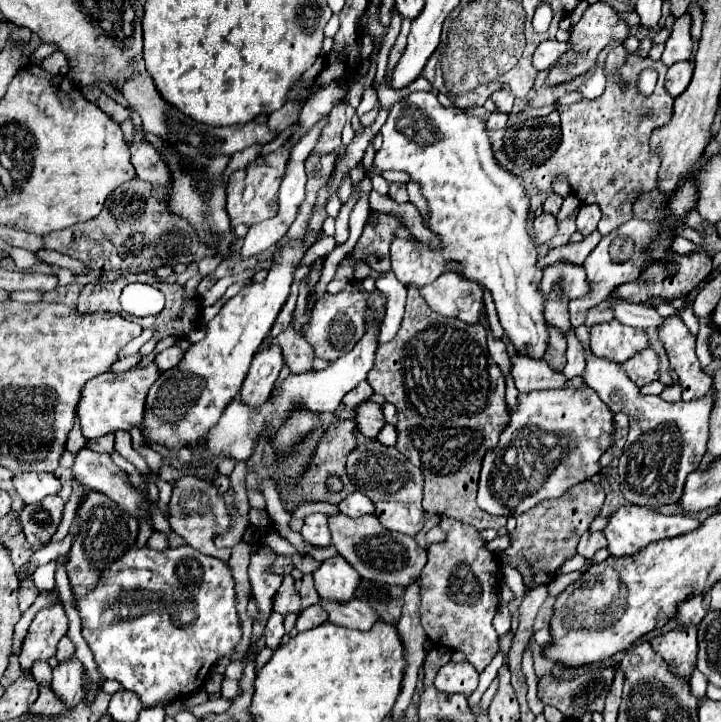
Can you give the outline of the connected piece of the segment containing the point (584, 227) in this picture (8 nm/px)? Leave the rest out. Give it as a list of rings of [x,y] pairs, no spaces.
[[[584,204],[578,212],[578,218],[576,218],[576,230],[582,234],[582,236],[588,236],[590,232],[596,230],[596,224],[600,220],[602,212],[600,212],[600,206],[596,204]]]

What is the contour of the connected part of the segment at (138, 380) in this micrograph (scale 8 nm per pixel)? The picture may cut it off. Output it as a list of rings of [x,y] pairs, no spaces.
[[[154,364],[146,368],[128,370],[126,378],[120,378],[116,374],[100,374],[92,378],[84,390],[82,398],[78,402],[78,416],[84,438],[100,438],[104,434],[116,432],[116,430],[128,430],[132,424],[142,426],[142,414],[144,414],[144,400],[148,394],[148,388],[156,382],[158,370]]]

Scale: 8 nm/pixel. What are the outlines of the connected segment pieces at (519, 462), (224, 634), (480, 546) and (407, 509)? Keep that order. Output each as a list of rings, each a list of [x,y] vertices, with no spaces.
[[[562,388],[562,390],[532,390],[532,394],[518,394],[518,404],[508,410],[510,422],[502,430],[496,448],[492,448],[482,462],[478,506],[498,516],[518,516],[546,498],[558,498],[570,486],[584,482],[588,476],[598,474],[598,460],[602,452],[612,444],[612,412],[594,396],[594,390]]]
[[[188,544],[162,552],[150,548],[128,550],[128,554],[104,570],[96,590],[76,600],[76,608],[82,618],[82,636],[94,654],[98,672],[136,692],[144,706],[168,704],[200,690],[216,660],[230,654],[242,638],[234,578],[228,562],[200,554]]]
[[[440,516],[438,526],[446,532],[446,540],[428,546],[428,562],[420,576],[422,628],[432,644],[464,652],[466,660],[482,672],[498,652],[492,618],[500,604],[500,558],[486,548],[474,526],[448,516]]]
[[[360,438],[356,450],[348,454],[348,476],[352,478],[352,484],[356,490],[372,498],[376,506],[376,514],[384,528],[396,530],[408,536],[416,536],[422,528],[424,508],[422,508],[422,486],[424,478],[418,466],[412,466],[408,458],[394,446],[384,446],[380,440],[368,442],[368,438]]]

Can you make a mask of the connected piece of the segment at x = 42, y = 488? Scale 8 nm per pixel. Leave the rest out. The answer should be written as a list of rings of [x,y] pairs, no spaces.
[[[20,472],[20,474],[14,474],[12,484],[16,488],[16,494],[20,494],[20,498],[26,504],[40,502],[44,496],[58,494],[58,490],[60,490],[60,482],[56,480],[54,474],[48,474],[48,472]]]

